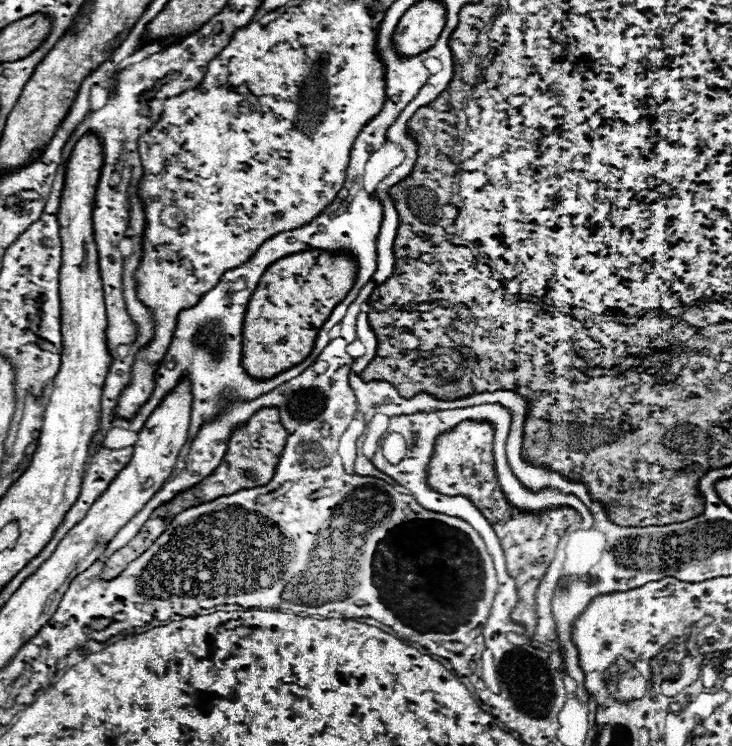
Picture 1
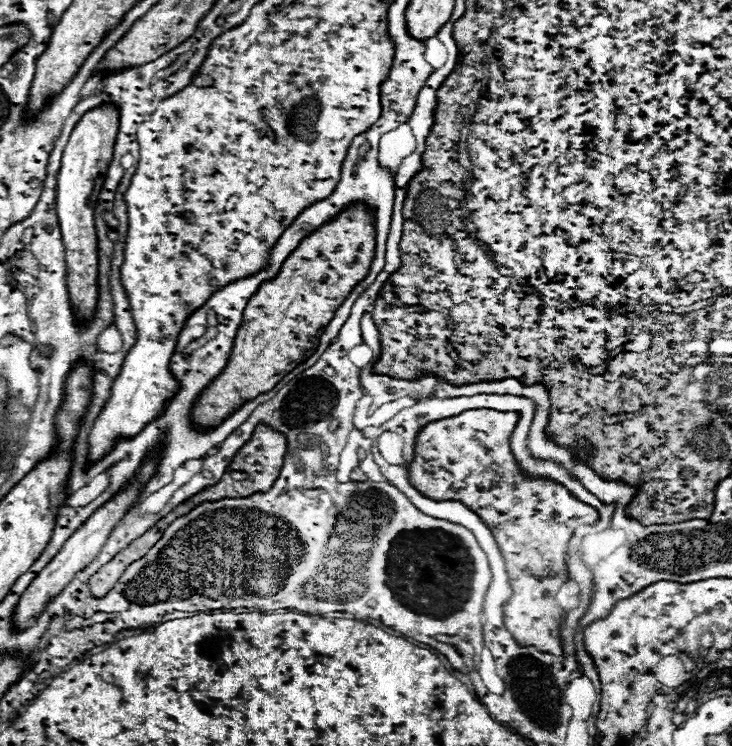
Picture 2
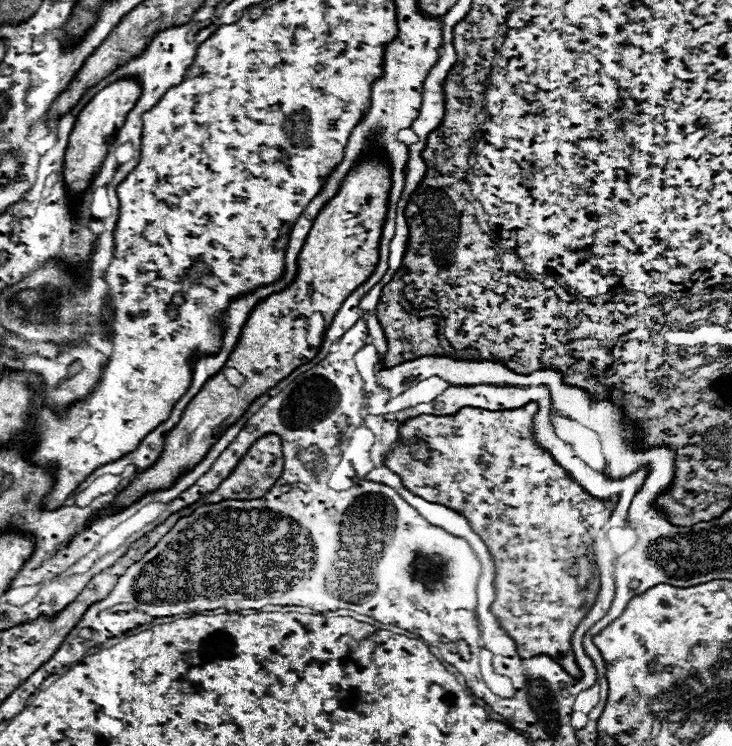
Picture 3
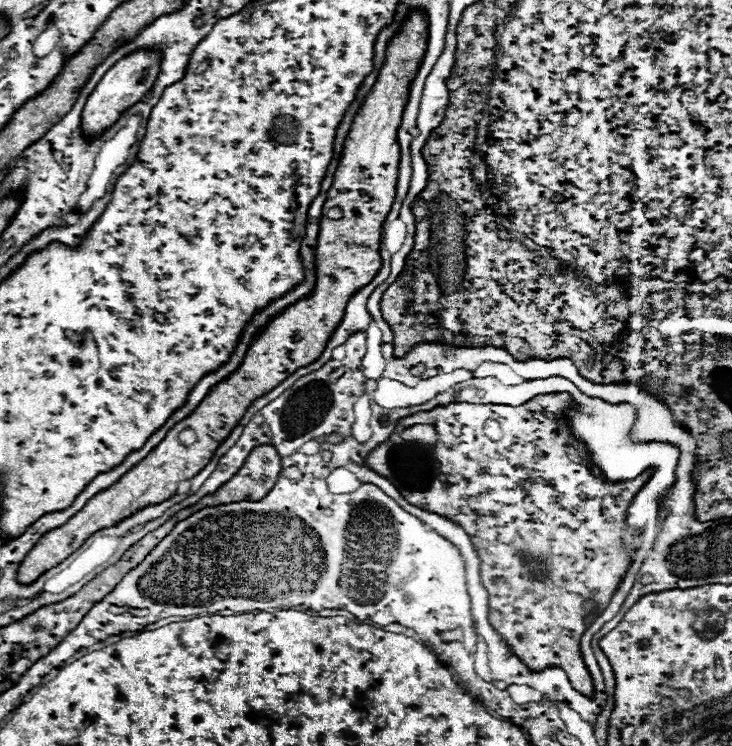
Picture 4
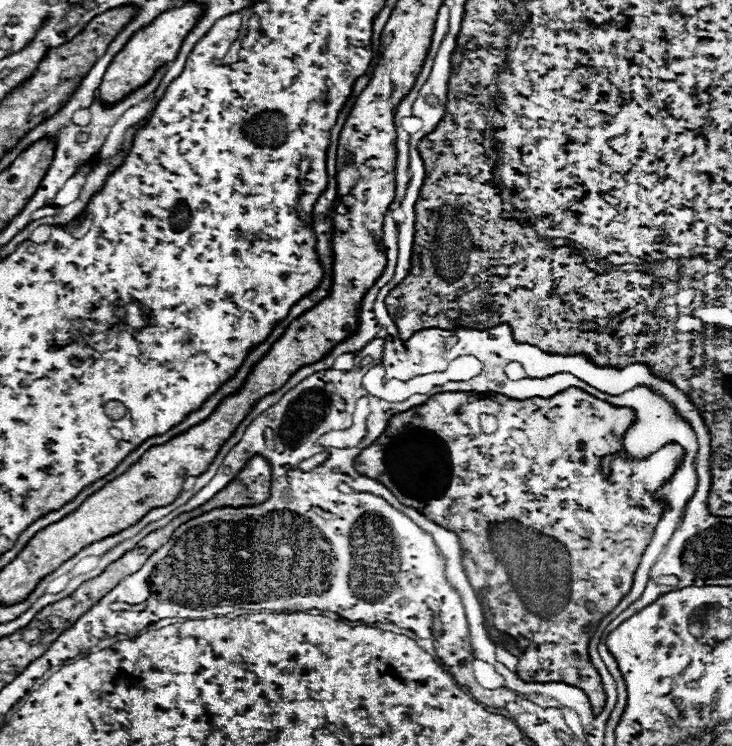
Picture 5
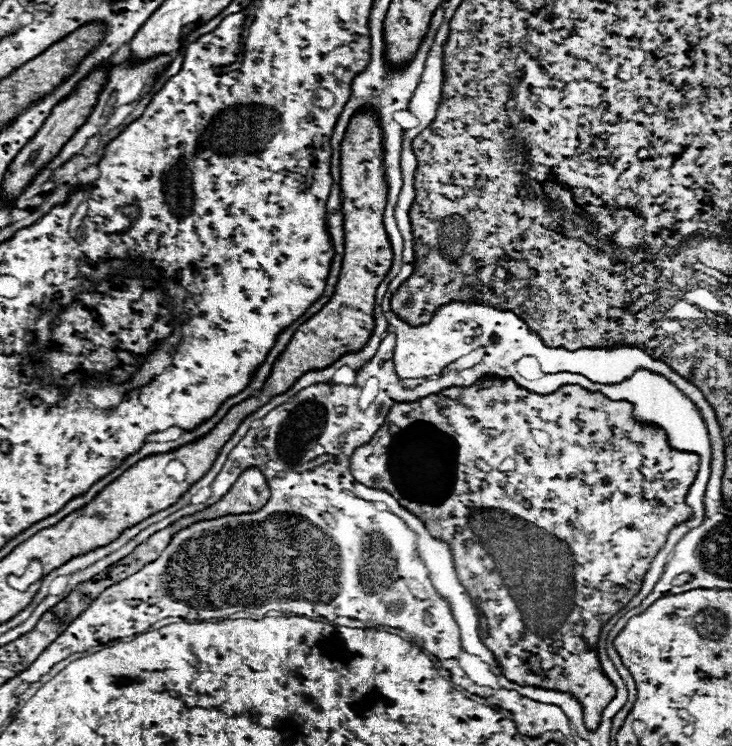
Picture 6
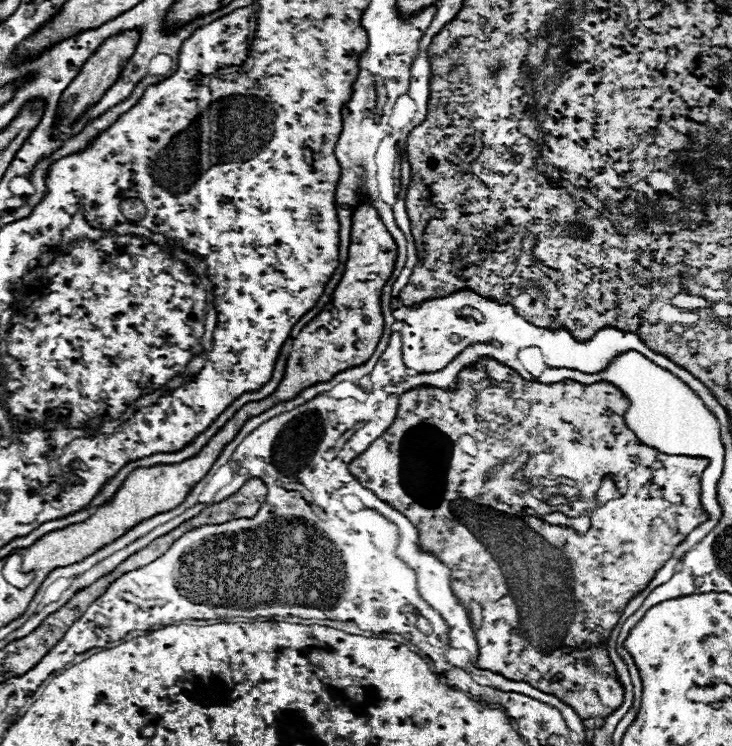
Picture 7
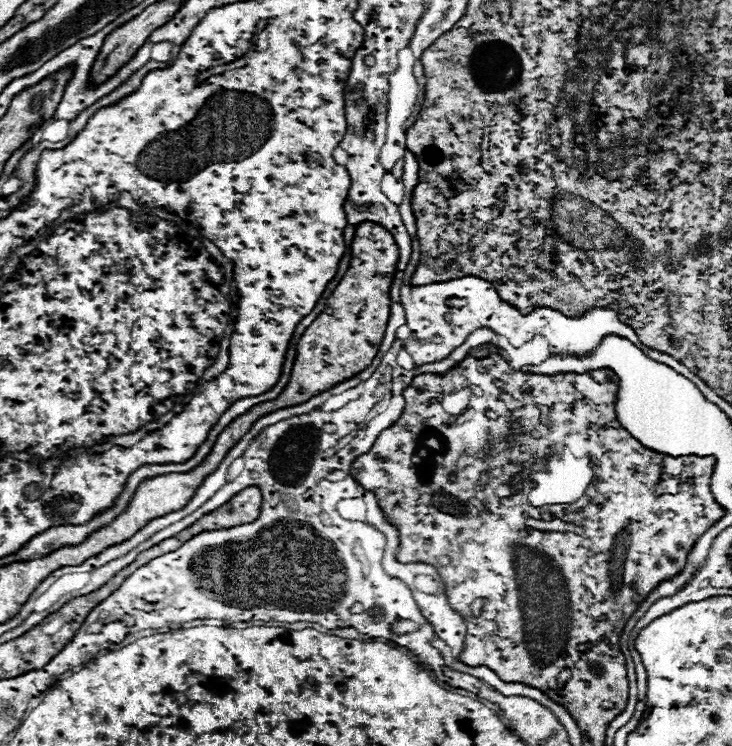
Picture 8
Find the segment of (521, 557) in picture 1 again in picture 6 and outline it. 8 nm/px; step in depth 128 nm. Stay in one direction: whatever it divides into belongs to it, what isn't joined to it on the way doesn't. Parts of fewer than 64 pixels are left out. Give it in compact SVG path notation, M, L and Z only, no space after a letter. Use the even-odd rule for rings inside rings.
M488 378L488 380L492 380L492 384L488 384L488 388L482 388L478 384L472 384L470 388L456 386L456 388L446 388L438 394L420 398L416 402L394 404L388 412L384 428L380 428L380 432L376 432L376 436L372 436L372 440L368 444L356 448L356 452L350 456L350 470L358 482L362 482L370 488L384 488L386 492L390 492L404 508L408 508L410 512L416 512L416 516L420 516L424 520L424 524L426 524L428 532L432 532L432 536L436 536L452 546L458 580L470 592L472 600L482 604L478 608L482 610L482 616L486 618L486 628L488 628L486 630L488 638L484 638L484 644L494 652L496 660L502 666L502 674L520 686L540 686L540 688L552 688L552 690L560 690L560 692L572 692L580 700L580 704L584 704L586 728L596 730L600 724L602 710L608 706L608 702L616 694L616 688L604 676L600 662L598 662L598 654L596 654L600 628L620 608L624 608L628 604L628 600L640 590L642 578L644 578L652 558L656 556L656 552L664 546L666 536L672 530L672 526L676 526L692 516L692 510L686 506L686 494L688 494L690 484L696 478L700 458L692 452L674 450L670 446L664 430L656 430L654 426L638 422L632 416L634 406L630 402L614 402L614 400L608 400L600 392L588 392L574 384L558 388L556 392L552 392L548 396L540 396L540 394L528 392L524 388L518 388L512 380L508 380L508 382L500 382L498 378ZM532 430L546 432L552 440L550 448L540 448L532 438ZM504 458L514 458L516 470L500 472L498 466ZM480 460L486 462L486 470L478 468ZM520 524L528 524L528 528L540 528L540 532L548 532L548 536L556 536L556 540L564 540L564 544L568 544L568 548L572 548L572 600L548 600L548 596L536 596L536 588L532 588L532 576L536 576L536 568L532 568L532 572L528 572L528 568L520 568ZM486 550L496 550L496 560Z

